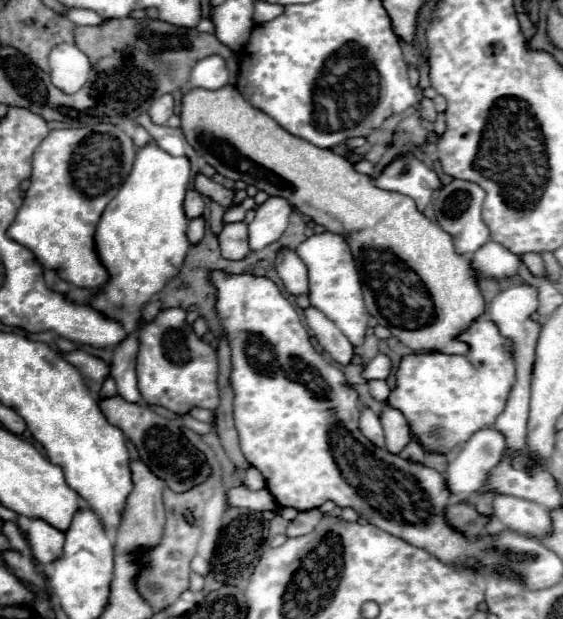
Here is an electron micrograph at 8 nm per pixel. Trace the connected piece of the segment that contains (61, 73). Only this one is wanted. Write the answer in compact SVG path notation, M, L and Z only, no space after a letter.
M61 43L49 55L51 81L65 93L77 93L89 75L91 63L87 55L73 43Z

